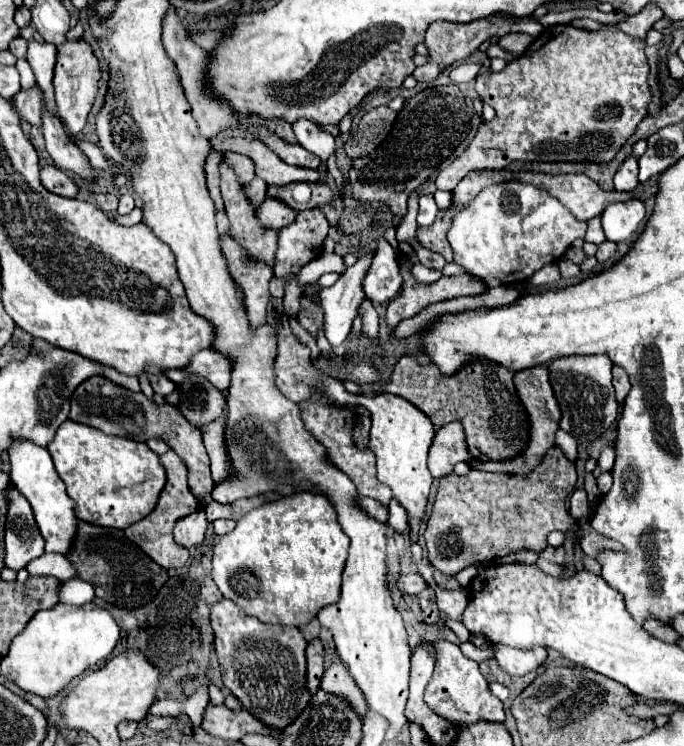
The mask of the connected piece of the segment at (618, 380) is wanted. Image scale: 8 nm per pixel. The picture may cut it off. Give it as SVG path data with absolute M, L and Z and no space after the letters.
M614 366L612 368L612 372L614 372L614 388L616 388L616 402L618 404L622 404L624 402L624 398L628 396L628 392L630 392L630 382L628 382L628 374L626 372L622 372L622 368L620 366Z

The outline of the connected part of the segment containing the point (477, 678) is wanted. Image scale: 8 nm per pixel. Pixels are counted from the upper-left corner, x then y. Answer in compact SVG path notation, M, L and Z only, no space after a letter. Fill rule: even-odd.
M448 640L436 644L436 668L434 676L424 694L426 704L442 718L450 722L458 722L460 726L490 720L490 722L504 722L504 706L502 702L490 692L486 678L482 676L476 662L466 658L460 648Z

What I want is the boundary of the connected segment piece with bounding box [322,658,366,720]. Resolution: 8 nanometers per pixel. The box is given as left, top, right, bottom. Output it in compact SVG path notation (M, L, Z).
M336 658L332 666L326 668L324 678L322 678L322 690L334 694L334 696L342 696L346 698L348 704L352 704L354 712L358 712L360 720L366 718L366 702L364 696L360 692L360 688L354 684L354 680L350 678L350 674L346 672L344 664Z

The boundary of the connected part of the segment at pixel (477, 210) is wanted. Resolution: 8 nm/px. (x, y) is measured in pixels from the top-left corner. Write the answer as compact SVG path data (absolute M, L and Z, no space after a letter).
M506 180L484 188L468 206L456 212L448 230L448 242L454 250L454 262L480 278L488 288L494 288L522 282L542 266L562 258L576 238L584 238L586 226L586 222L574 218L544 188L520 180Z

